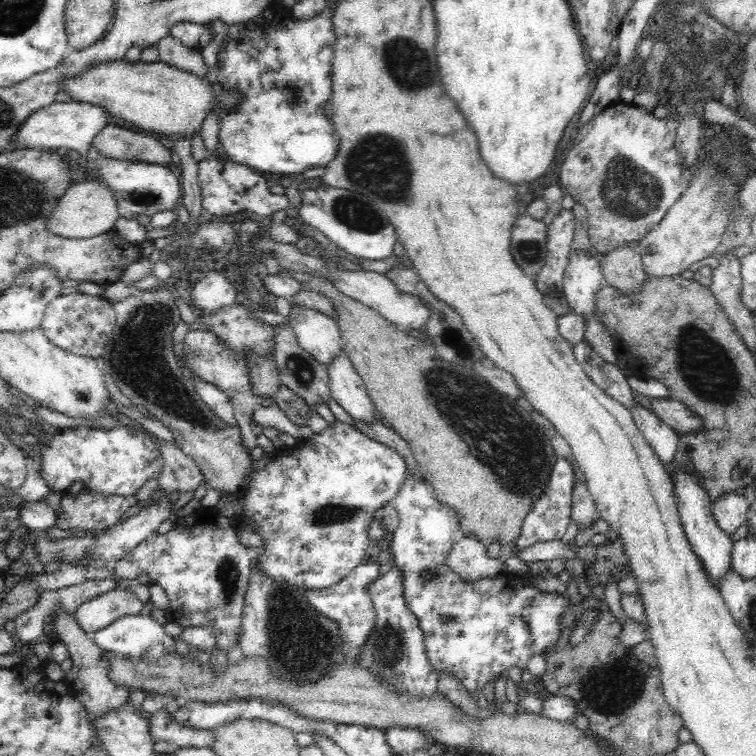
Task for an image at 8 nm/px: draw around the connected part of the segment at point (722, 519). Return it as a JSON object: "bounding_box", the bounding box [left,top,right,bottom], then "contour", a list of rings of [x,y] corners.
{"bounding_box":[711,491,748,536],"contour":[[[734,491],[720,497],[711,505],[711,511],[716,525],[724,533],[732,536],[736,529],[746,522],[748,507],[748,499],[742,492]]]}

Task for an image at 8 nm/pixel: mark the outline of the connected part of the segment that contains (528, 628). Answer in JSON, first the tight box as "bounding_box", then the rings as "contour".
{"bounding_box":[391,476,571,698],"contour":[[[409,476],[404,481],[404,484],[400,487],[399,493],[392,500],[392,505],[397,510],[399,514],[399,525],[397,529],[393,532],[391,536],[391,549],[392,549],[392,558],[393,563],[396,565],[396,569],[400,571],[401,579],[403,582],[404,591],[404,605],[406,608],[416,617],[416,621],[420,623],[420,629],[422,629],[422,634],[424,635],[424,653],[428,657],[428,665],[432,667],[432,671],[436,675],[452,675],[456,679],[460,680],[460,684],[464,685],[464,689],[476,698],[478,693],[482,693],[484,687],[490,682],[494,681],[496,676],[500,676],[502,672],[508,671],[510,668],[518,668],[522,672],[527,669],[527,665],[531,658],[535,654],[542,655],[545,658],[545,654],[550,650],[556,647],[557,642],[560,638],[564,638],[562,634],[562,622],[560,622],[560,617],[563,615],[563,612],[571,605],[570,599],[566,594],[560,594],[556,592],[549,592],[546,590],[540,590],[532,585],[527,584],[528,575],[518,575],[518,574],[508,574],[507,572],[500,572],[499,576],[496,576],[493,580],[489,577],[480,578],[474,581],[464,581],[456,574],[447,564],[447,556],[451,551],[451,548],[454,546],[454,536],[455,532],[459,528],[459,519],[454,509],[448,509],[447,505],[438,502],[434,498],[433,491],[431,486],[426,482],[416,479],[416,477]]]}

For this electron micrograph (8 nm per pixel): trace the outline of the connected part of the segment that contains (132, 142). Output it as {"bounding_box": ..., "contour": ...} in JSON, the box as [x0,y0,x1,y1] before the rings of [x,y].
{"bounding_box":[90,123,176,167],"contour":[[[112,123],[104,125],[104,128],[92,138],[90,146],[97,156],[102,155],[107,159],[144,161],[165,167],[176,160],[174,153],[148,134],[127,130]]]}

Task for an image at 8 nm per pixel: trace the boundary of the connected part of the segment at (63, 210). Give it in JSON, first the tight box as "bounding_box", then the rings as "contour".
{"bounding_box":[47,179,122,238],"contour":[[[86,179],[70,185],[58,208],[47,218],[48,230],[64,238],[90,238],[100,233],[111,232],[116,220],[122,217],[119,213],[119,203],[111,188],[102,180],[89,181]]]}

